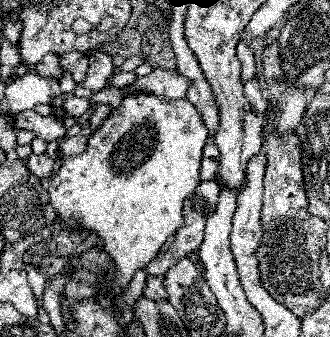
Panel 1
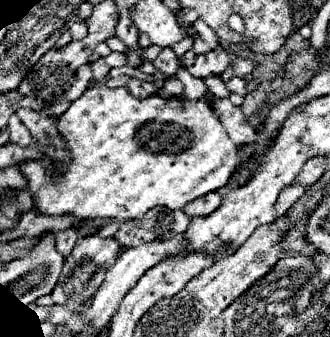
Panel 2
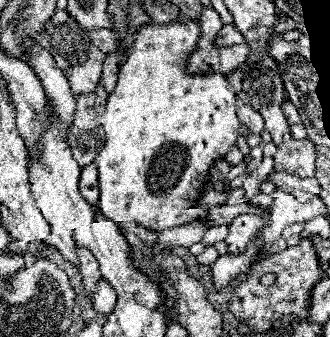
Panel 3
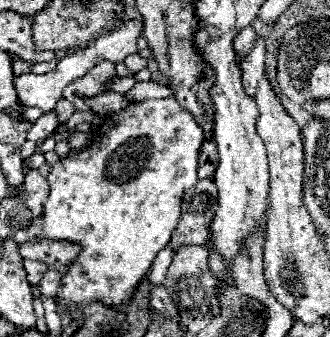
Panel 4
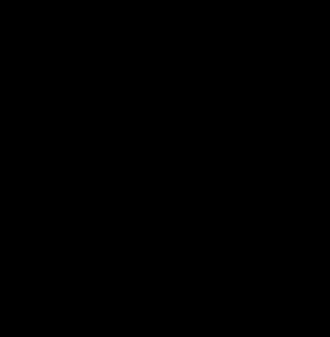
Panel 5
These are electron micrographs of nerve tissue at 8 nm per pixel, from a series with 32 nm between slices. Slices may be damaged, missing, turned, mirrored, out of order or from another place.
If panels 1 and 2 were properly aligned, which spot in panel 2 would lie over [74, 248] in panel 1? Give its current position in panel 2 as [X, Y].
[53, 148]

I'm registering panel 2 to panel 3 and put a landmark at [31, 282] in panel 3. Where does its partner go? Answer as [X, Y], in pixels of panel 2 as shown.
[328, 240]

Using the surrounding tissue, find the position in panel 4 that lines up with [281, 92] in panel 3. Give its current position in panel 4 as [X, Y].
[0, 202]

